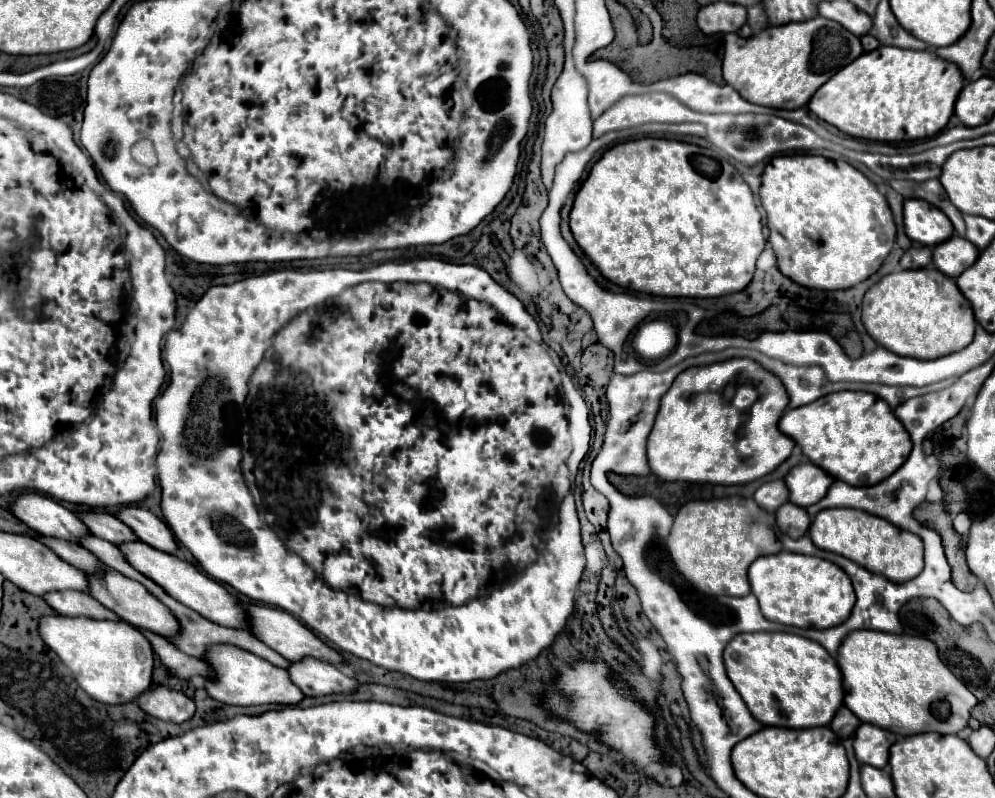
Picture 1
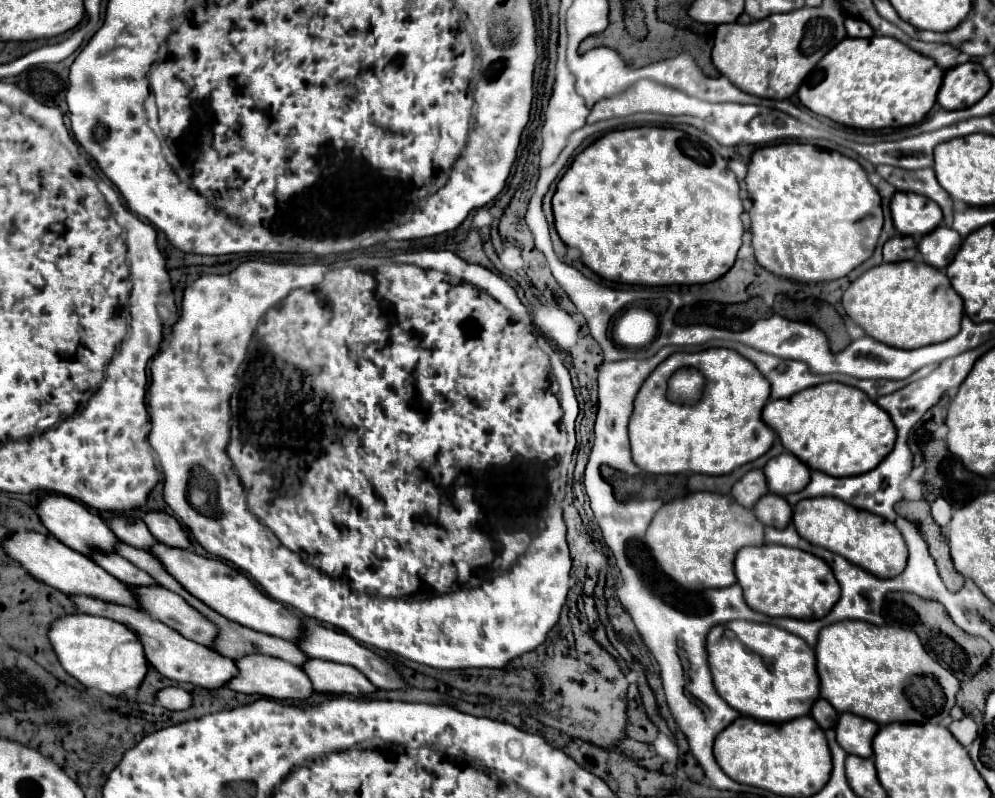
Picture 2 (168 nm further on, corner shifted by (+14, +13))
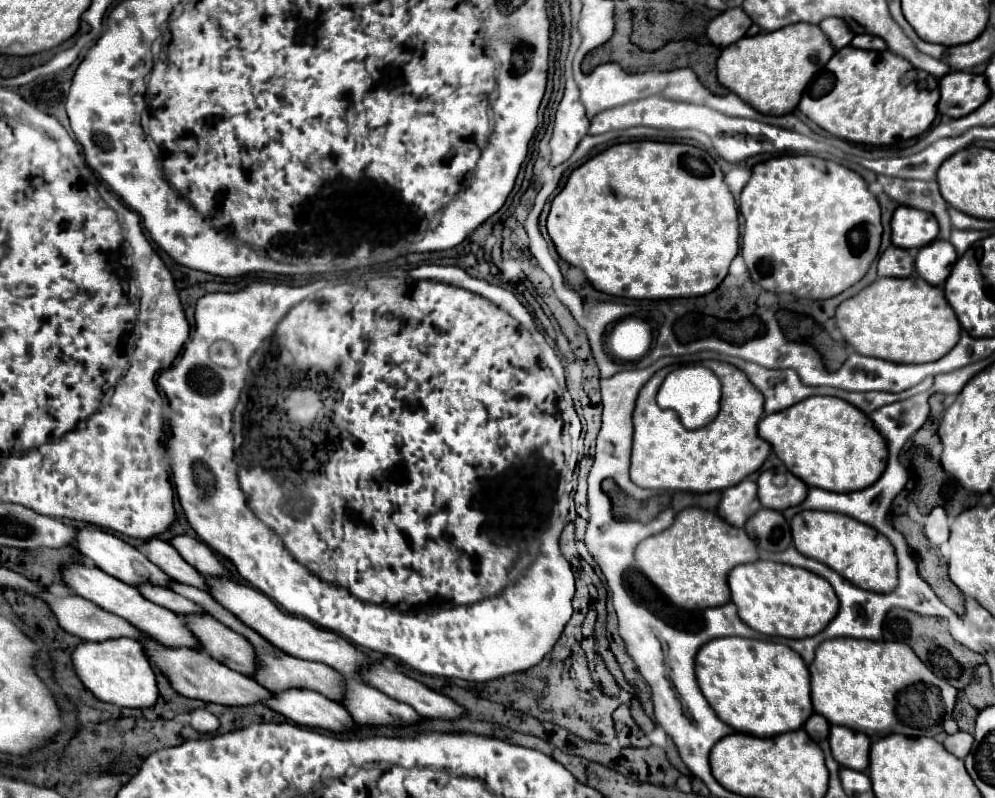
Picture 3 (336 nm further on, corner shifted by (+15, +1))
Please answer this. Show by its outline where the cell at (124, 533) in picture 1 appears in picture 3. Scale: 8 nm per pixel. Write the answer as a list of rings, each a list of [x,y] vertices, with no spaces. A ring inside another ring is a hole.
[[[159,538],[147,540],[145,542],[145,554],[169,578],[173,578],[181,584],[191,584],[195,588],[205,588],[205,578],[201,578],[203,574],[199,574],[189,564],[185,564],[185,560],[181,560],[177,550],[171,544],[167,544],[165,540],[159,540]]]

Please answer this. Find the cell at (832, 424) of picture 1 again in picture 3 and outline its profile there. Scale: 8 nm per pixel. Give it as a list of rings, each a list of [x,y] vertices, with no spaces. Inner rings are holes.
[[[813,396],[799,404],[769,414],[759,422],[759,436],[767,440],[779,460],[801,478],[807,486],[831,492],[855,492],[873,484],[887,464],[887,442],[877,432],[867,414],[853,404],[831,398]]]

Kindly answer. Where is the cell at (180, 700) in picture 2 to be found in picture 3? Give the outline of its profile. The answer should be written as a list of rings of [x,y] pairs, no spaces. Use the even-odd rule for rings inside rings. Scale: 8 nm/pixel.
[[[197,708],[189,712],[189,726],[197,732],[215,732],[219,728],[219,720],[205,708]]]

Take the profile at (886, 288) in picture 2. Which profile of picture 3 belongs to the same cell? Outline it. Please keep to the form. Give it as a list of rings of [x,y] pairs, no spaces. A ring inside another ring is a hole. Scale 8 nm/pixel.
[[[919,276],[877,278],[837,308],[837,328],[845,340],[863,356],[877,356],[889,362],[933,362],[945,356],[959,340],[961,324],[945,300],[941,288],[925,284]]]

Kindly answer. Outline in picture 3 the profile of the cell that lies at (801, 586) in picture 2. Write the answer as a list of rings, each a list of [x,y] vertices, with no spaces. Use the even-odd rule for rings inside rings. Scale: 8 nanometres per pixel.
[[[757,560],[741,564],[729,572],[731,600],[739,608],[739,616],[753,630],[767,636],[807,638],[821,632],[839,610],[839,600],[825,578],[791,564]]]

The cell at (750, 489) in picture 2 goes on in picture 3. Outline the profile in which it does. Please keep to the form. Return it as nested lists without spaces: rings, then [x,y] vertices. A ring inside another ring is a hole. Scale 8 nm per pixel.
[[[749,478],[739,482],[737,486],[731,486],[723,492],[721,504],[719,504],[719,516],[725,518],[729,524],[743,528],[745,520],[753,516],[761,508],[757,500],[757,484]]]

